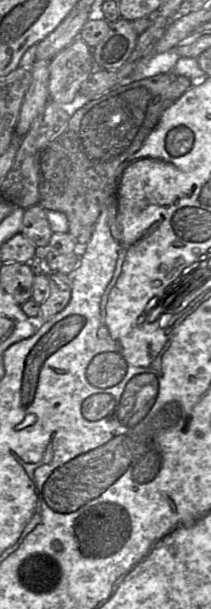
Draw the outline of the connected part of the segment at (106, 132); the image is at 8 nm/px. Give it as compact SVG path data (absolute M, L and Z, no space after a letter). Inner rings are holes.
M175 72L158 74L130 84L119 84L80 109L71 111L64 130L40 151L38 205L46 210L59 211L66 215L69 224L68 233L79 244L79 249L85 248L91 239L102 209L114 194L120 166L143 146L144 143L141 142L146 141L163 112L192 86L189 78Z

